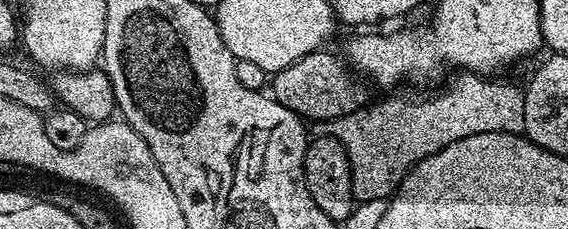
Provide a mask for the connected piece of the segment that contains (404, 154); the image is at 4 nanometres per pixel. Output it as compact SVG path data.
M469 72L462 73L463 74L456 75L454 79L451 77L449 81L445 83L447 86L446 91L444 91L443 94L434 94L431 98L390 98L387 102L378 102L375 106L373 106L373 104L367 105L361 110L352 112L348 116L338 118L334 122L329 123L329 133L336 140L340 140L340 144L346 150L346 155L350 161L350 171L352 172L352 192L359 203L378 201L381 203L383 200L389 199L391 195L393 195L394 191L398 189L399 184L410 175L410 170L415 164L420 160L424 160L428 156L432 156L436 152L440 152L444 148L448 148L448 144L456 144L456 140L464 140L464 136L480 136L480 132L508 132L509 134L523 133L524 96L526 95L526 92L521 85L513 86L510 82L494 82L498 80L495 80L490 76L471 74Z

